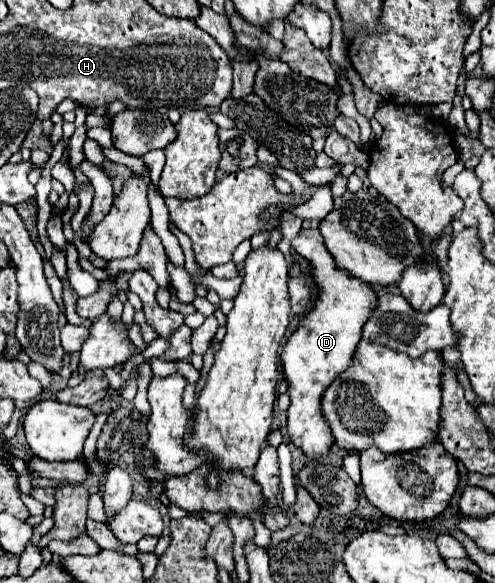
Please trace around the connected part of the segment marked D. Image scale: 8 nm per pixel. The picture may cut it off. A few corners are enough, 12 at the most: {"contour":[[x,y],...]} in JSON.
{"contour":[[319,230],[291,244],[321,294],[281,354],[287,432],[307,458],[333,434],[321,398],[349,368],[375,308]]}

